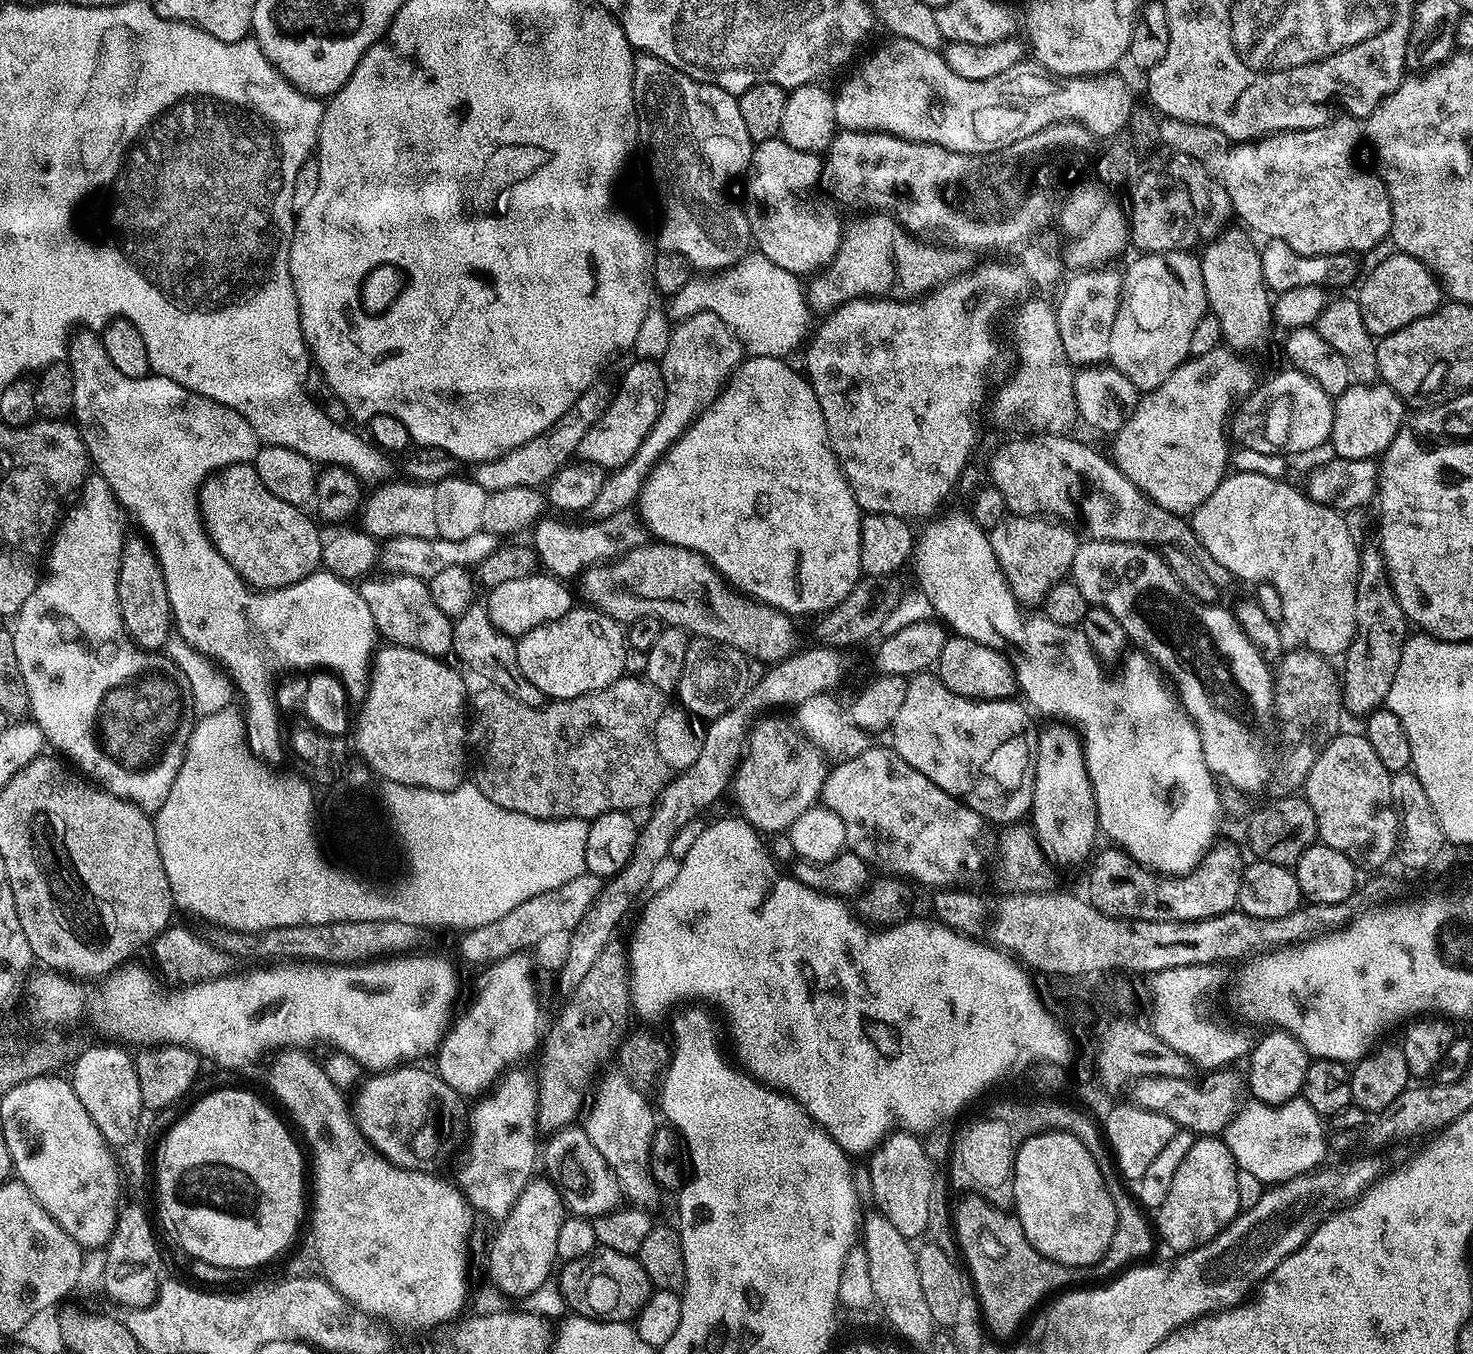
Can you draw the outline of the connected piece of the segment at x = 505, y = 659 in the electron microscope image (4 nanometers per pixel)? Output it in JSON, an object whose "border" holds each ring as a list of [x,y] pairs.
{"border":[[[474,602],[461,616],[455,617],[452,626],[452,652],[468,668],[473,668],[480,676],[485,676],[489,685],[506,690],[518,702],[526,702],[526,706],[540,706],[546,697],[522,674],[516,657],[516,640],[502,634],[498,626],[490,620],[490,614],[483,603]]]}

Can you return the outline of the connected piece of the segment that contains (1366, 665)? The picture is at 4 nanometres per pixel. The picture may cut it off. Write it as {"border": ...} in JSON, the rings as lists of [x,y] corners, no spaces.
{"border":[[[1361,547],[1356,591],[1356,633],[1352,645],[1343,657],[1345,660],[1344,676],[1342,672],[1342,708],[1345,713],[1353,712],[1354,715],[1360,716],[1359,718],[1364,718],[1387,701],[1390,682],[1394,682],[1394,674],[1398,671],[1398,662],[1402,658],[1402,646],[1409,635],[1410,621],[1405,618],[1402,606],[1398,606],[1398,598],[1394,594],[1392,583],[1388,581],[1388,568],[1384,565],[1384,556],[1380,553],[1379,547]]]}

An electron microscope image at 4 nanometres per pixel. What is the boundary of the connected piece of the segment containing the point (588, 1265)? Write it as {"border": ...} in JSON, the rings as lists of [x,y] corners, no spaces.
{"border":[[[597,1246],[589,1256],[567,1261],[563,1267],[558,1277],[562,1298],[575,1315],[589,1316],[592,1320],[631,1321],[643,1310],[654,1291],[639,1259],[618,1254],[618,1250]]]}

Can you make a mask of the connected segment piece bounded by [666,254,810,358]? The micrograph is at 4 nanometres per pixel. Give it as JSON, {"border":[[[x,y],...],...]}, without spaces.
{"border":[[[749,254],[719,278],[700,279],[704,280],[689,279],[688,284],[667,301],[669,320],[679,322],[703,312],[718,314],[740,339],[748,356],[788,358],[800,343],[801,347],[809,339],[810,300],[805,285],[804,288],[800,285],[803,284],[801,277],[774,266],[770,258]]]}

